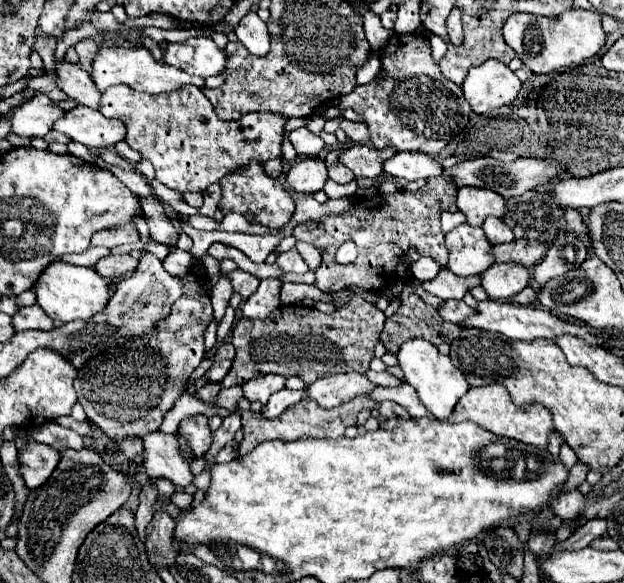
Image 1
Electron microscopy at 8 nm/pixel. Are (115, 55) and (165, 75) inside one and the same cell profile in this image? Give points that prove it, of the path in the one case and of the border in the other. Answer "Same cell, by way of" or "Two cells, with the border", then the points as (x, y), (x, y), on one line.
Same cell, by way of (138, 67)

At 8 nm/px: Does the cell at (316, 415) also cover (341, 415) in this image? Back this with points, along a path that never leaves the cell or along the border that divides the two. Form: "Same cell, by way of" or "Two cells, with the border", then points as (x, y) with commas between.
Same cell, by way of (329, 415)

